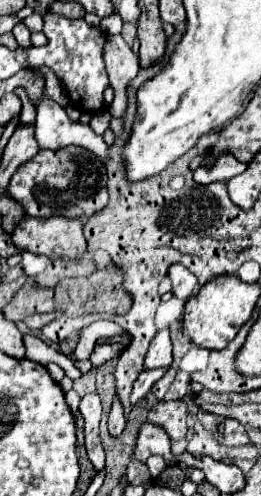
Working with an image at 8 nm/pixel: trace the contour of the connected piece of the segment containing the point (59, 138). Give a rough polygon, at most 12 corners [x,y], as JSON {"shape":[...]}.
{"shape":[[46,95],[34,129],[42,149],[80,145],[106,159],[108,145]]}

